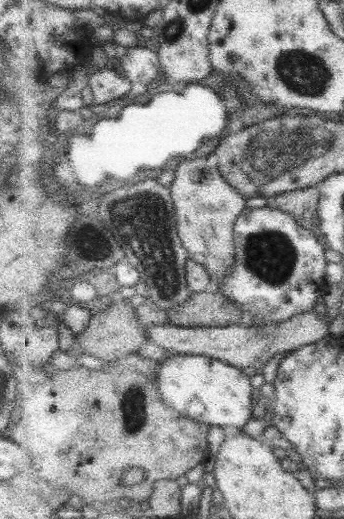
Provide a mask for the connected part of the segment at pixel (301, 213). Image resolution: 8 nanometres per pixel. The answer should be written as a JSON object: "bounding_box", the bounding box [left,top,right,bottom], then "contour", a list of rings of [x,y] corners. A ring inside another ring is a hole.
{"bounding_box":[268,187,324,239],"contour":[[[316,187],[299,189],[287,194],[271,197],[268,200],[269,208],[291,214],[299,225],[311,229],[324,239],[320,231],[319,201],[321,192]]]}

